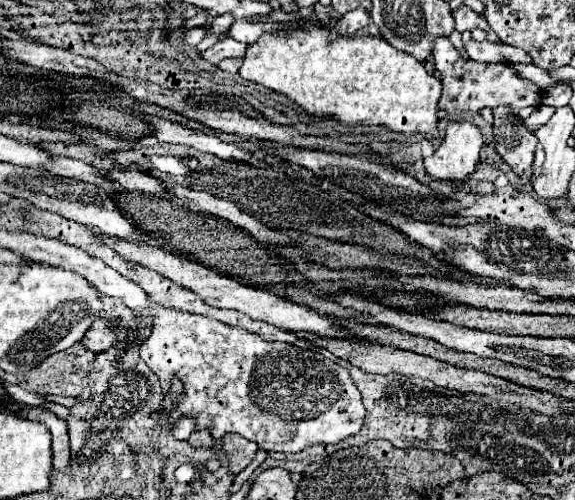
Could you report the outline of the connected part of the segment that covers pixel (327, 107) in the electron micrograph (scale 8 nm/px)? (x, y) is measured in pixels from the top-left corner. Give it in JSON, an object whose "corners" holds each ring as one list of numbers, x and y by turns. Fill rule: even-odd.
{"corners":[[297,27,293,31,263,33,257,43,247,47,243,67,239,75,251,83,263,85,275,93,285,95,297,103,305,113,315,119,333,117,339,123,361,123,365,127,381,125,389,131,411,135,437,135,437,101,441,95,441,83,437,77,427,75,423,63,415,57,397,51,381,37,343,37,337,41,327,39,325,27]]}

